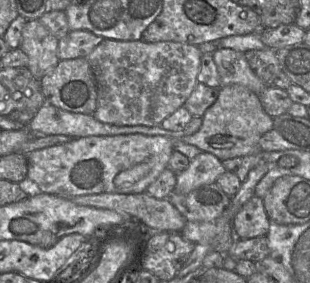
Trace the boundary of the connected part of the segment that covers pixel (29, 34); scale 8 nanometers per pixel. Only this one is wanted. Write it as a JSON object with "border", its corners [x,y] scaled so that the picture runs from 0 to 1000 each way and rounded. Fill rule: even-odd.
{"border":[[[126,67],[87,71],[71,106],[65,170],[90,198],[90,244],[123,283],[194,216],[187,134]]]}

